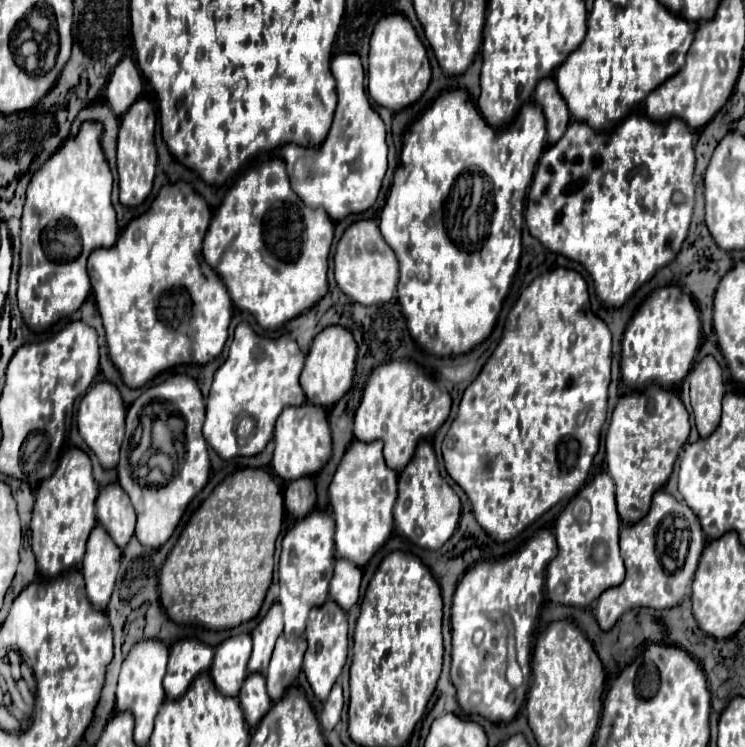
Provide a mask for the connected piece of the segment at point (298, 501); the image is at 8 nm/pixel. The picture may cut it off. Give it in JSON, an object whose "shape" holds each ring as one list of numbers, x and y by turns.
{"shape":[[303,476,287,484,285,508,293,518,307,516,315,508,315,482,311,476]]}

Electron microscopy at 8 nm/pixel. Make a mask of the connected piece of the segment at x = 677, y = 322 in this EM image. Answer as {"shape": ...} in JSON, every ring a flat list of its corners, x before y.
{"shape":[[661,286,641,304,623,334,621,378,629,390,641,390,649,382,675,388,691,370,701,340,699,310,679,286]]}

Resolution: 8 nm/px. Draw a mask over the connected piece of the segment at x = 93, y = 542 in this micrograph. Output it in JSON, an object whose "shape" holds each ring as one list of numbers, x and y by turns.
{"shape":[[99,524,93,528,83,558,87,596,97,610,105,610,119,572,121,550]]}

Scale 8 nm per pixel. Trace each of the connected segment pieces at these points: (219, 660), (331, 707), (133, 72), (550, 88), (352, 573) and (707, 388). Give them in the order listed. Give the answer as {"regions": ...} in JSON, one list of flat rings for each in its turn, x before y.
{"regions":[[[239,634,223,640,215,646,215,656,211,664,211,678,217,684,219,692,225,696,237,696,245,676,247,662,251,654,251,636]],[[339,684,333,686,327,702,323,704,323,712,319,716,319,722,323,726,323,730,333,730,335,724,341,718,341,710,343,710,343,690]],[[125,56,113,70,113,74,109,76,109,84,107,84,107,92,105,98,111,104,113,112,117,116,125,114,129,110,129,106,139,98,143,88,141,82,141,74,135,66,135,62]],[[551,76,543,78,537,88,535,88,535,102,541,104,543,112,545,112,545,118,547,118,547,140,549,144,557,142,567,124,571,122,571,114,569,114,569,108,555,84,555,80]],[[335,560,335,574,329,584,329,598,337,600,341,608,349,610,357,598,359,598,359,586,361,586,361,568,353,564,351,560]],[[705,356,687,376,691,386,691,406,699,436,709,436,721,418,721,398,725,394,721,366,713,356]]]}

